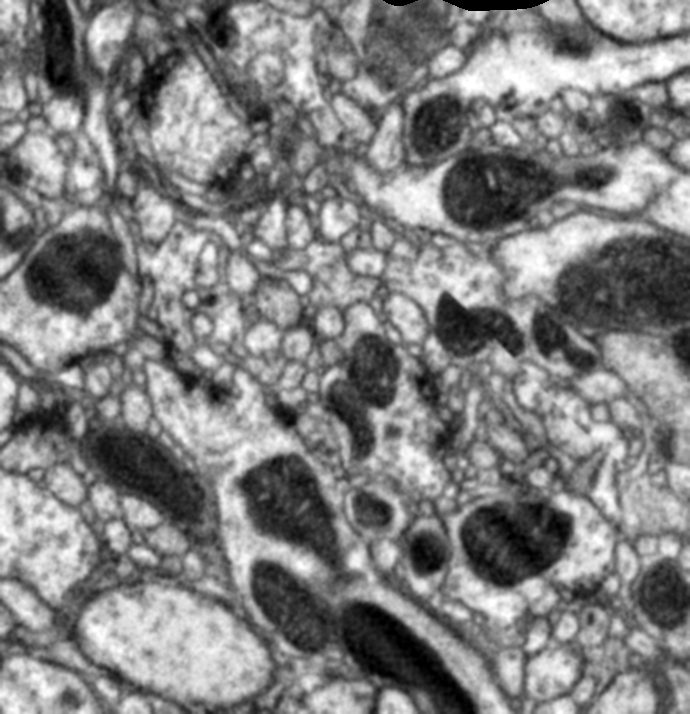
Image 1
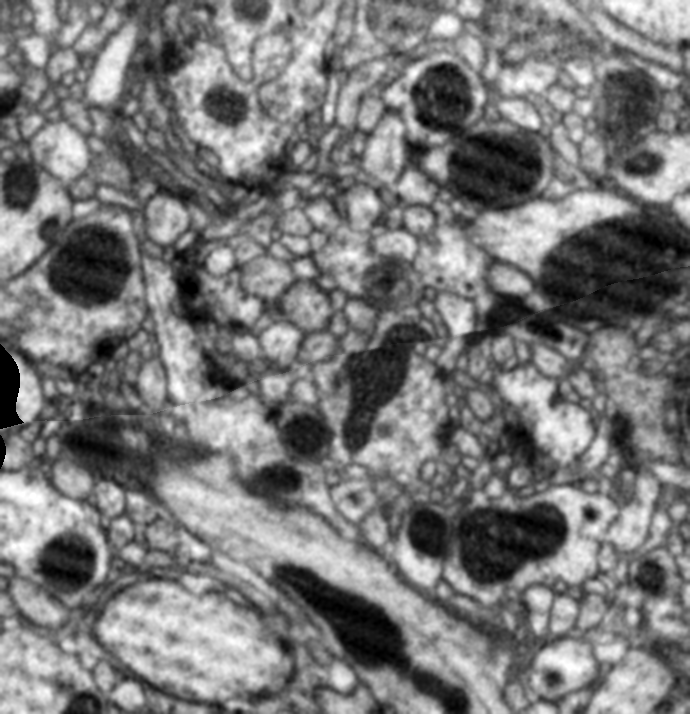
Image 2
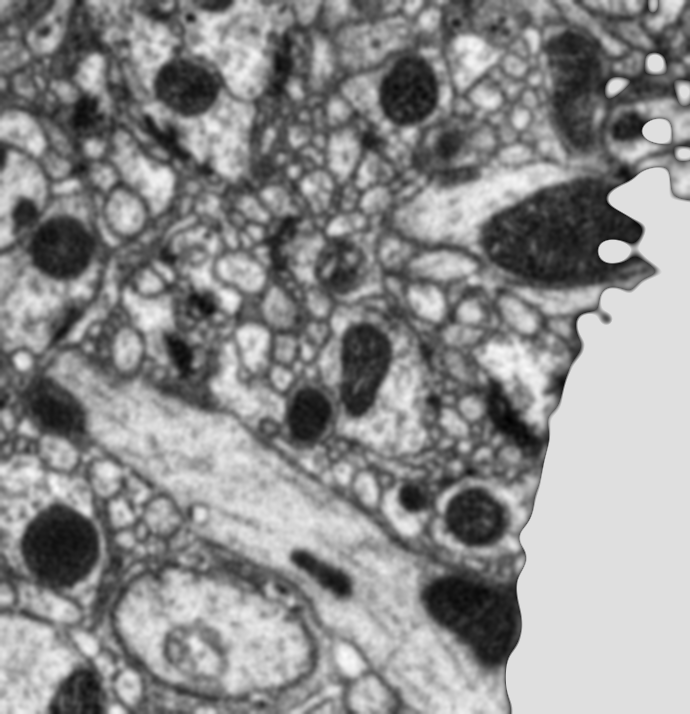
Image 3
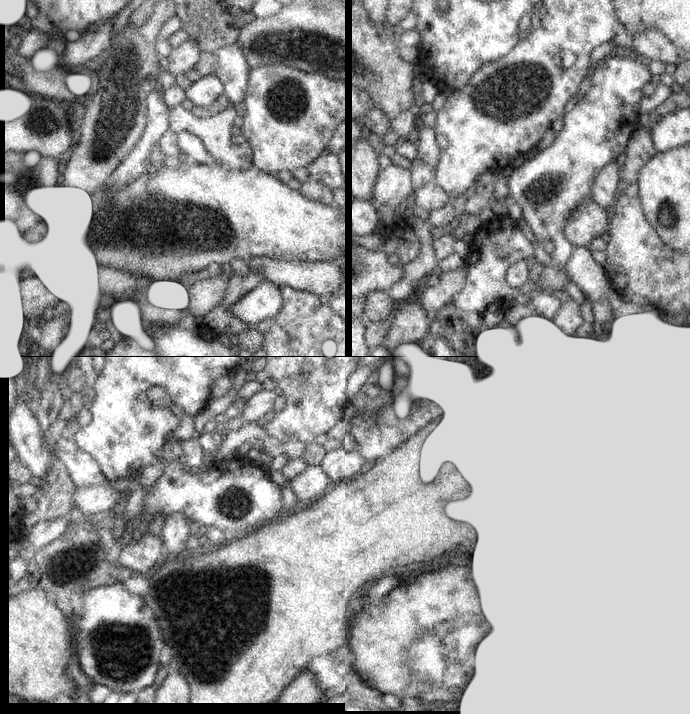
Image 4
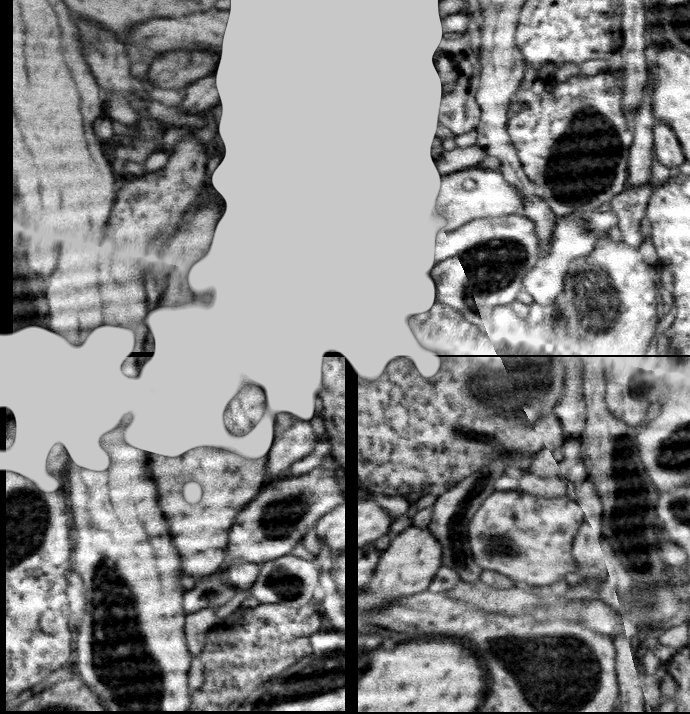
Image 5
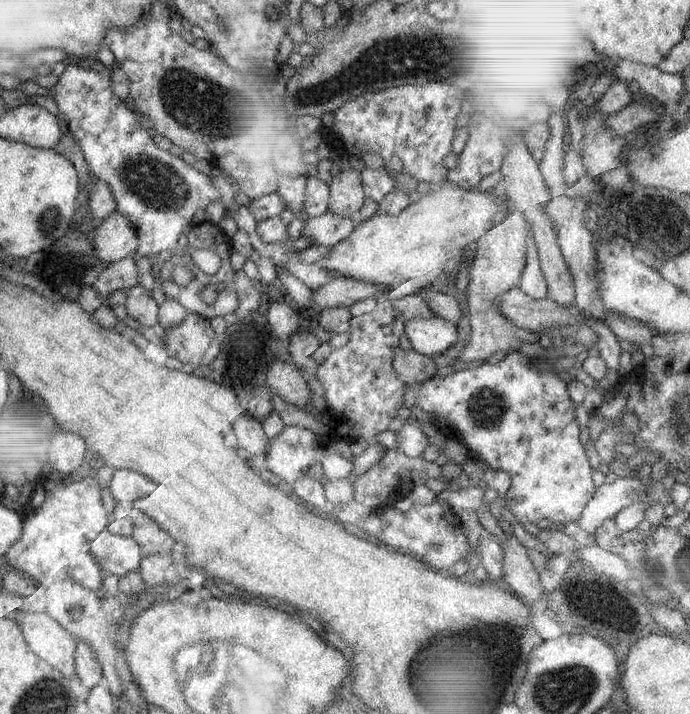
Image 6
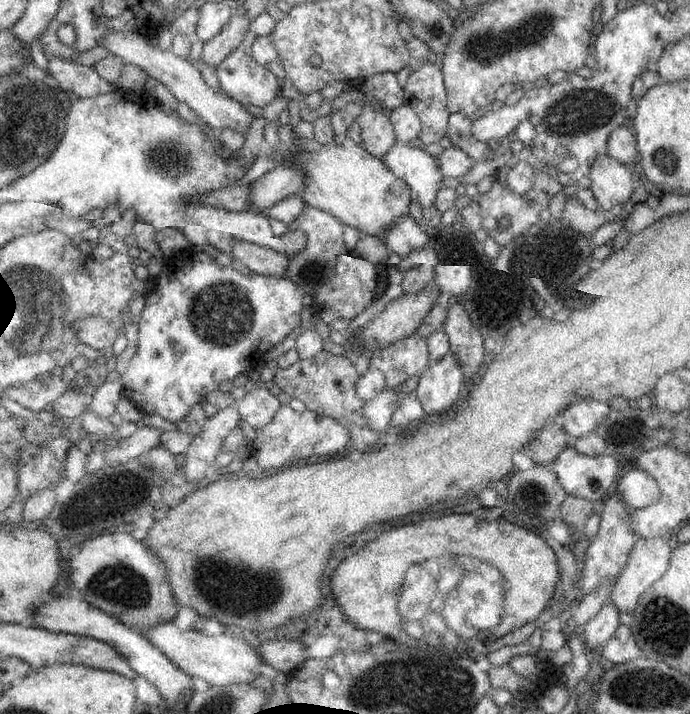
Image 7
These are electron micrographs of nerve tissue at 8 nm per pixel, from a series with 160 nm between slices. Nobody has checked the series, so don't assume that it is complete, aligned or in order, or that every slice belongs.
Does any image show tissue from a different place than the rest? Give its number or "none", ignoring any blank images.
5

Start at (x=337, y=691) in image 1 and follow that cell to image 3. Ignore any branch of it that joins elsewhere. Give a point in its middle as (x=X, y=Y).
(x=368, y=699)

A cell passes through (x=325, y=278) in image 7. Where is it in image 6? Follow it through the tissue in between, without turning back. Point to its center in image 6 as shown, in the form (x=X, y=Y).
(x=411, y=367)

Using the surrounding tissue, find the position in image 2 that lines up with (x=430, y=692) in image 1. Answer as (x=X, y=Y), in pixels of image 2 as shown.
(x=432, y=695)

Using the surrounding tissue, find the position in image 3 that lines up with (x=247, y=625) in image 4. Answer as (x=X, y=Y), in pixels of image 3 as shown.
(x=450, y=637)

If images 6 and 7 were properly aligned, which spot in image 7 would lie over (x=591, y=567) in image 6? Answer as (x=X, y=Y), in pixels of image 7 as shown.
(x=116, y=465)

